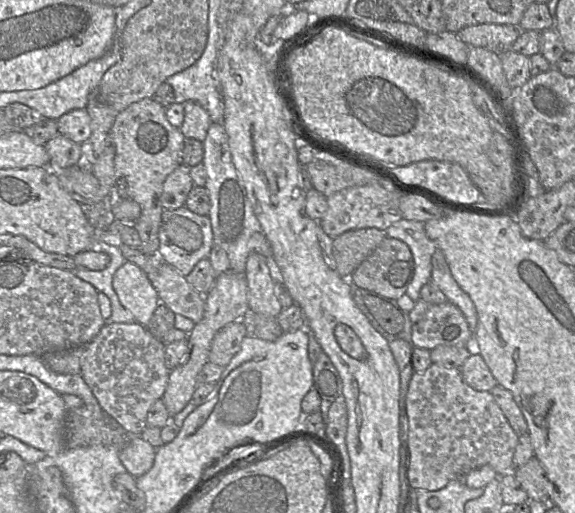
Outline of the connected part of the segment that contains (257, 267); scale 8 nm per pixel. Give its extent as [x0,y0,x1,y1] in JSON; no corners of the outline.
[245,253,283,318]

